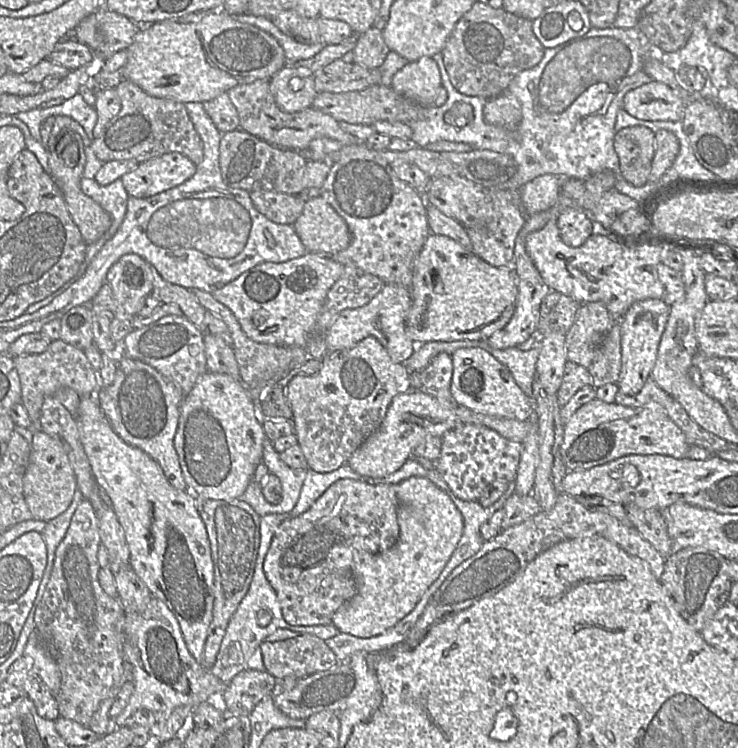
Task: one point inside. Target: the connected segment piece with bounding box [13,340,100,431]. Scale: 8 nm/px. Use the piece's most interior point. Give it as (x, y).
(61, 365)

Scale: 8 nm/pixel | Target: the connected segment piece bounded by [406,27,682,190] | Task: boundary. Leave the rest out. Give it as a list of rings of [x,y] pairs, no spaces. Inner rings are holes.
[[[592,27],[587,33],[580,35],[576,38],[573,38],[563,44],[558,45],[557,47],[551,48],[551,49],[546,49],[543,59],[541,62],[529,69],[521,72],[518,74],[509,84],[507,88],[507,92],[509,94],[513,94],[519,101],[520,106],[521,106],[521,121],[520,124],[516,129],[506,129],[506,128],[501,128],[493,125],[489,125],[485,122],[484,117],[483,117],[483,111],[482,111],[482,116],[474,116],[474,110],[473,112],[468,111],[468,119],[467,123],[463,127],[459,127],[457,125],[452,124],[452,120],[448,119],[445,117],[445,114],[447,111],[450,109],[452,105],[455,103],[464,103],[464,100],[467,101],[469,99],[476,99],[480,102],[482,109],[484,108],[486,102],[488,99],[482,98],[482,97],[470,97],[470,96],[465,96],[461,93],[459,93],[451,84],[448,73],[445,69],[444,66],[444,61],[442,58],[441,54],[436,54],[436,61],[438,63],[438,67],[440,70],[441,74],[441,81],[443,82],[444,89],[447,91],[447,101],[446,103],[441,106],[441,107],[435,107],[435,106],[430,106],[430,107],[425,107],[424,109],[424,117],[421,120],[406,123],[408,124],[411,129],[412,129],[412,137],[411,139],[418,144],[420,148],[424,148],[427,150],[433,150],[436,152],[456,152],[456,153],[463,153],[463,152],[469,152],[472,149],[478,149],[478,150],[491,150],[494,152],[502,153],[502,154],[507,154],[510,155],[514,158],[515,162],[517,163],[517,172],[516,174],[507,182],[505,182],[503,185],[496,185],[492,187],[497,187],[497,188],[504,188],[506,190],[518,190],[521,186],[523,186],[525,183],[533,180],[534,178],[543,175],[543,174],[555,174],[557,176],[560,176],[562,178],[578,178],[578,179],[587,179],[590,176],[593,176],[597,173],[600,173],[602,171],[610,171],[613,172],[616,175],[616,180],[617,177],[619,176],[619,159],[618,156],[614,150],[614,137],[616,134],[615,131],[615,123],[616,123],[616,117],[617,113],[619,110],[622,109],[623,107],[623,99],[625,94],[632,90],[635,89],[643,84],[646,84],[650,82],[652,79],[644,72],[643,70],[643,64],[649,55],[656,55],[660,56],[663,62],[668,64],[670,67],[672,67],[675,71],[679,69],[680,66],[682,66],[682,63],[679,63],[676,61],[676,55],[667,55],[664,54],[657,49],[653,48],[644,35],[640,33],[637,30],[626,30],[622,28],[616,28],[616,27],[610,27],[610,28],[605,28],[605,29],[597,29]]]

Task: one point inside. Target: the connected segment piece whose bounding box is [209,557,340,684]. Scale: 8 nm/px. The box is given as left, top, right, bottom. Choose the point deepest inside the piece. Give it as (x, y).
(244, 635)

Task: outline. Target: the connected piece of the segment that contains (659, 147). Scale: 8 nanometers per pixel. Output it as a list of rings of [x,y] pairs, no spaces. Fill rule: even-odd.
[[[660,129],[655,132],[655,154],[647,182],[657,182],[673,165],[679,152],[676,136],[670,131]]]

